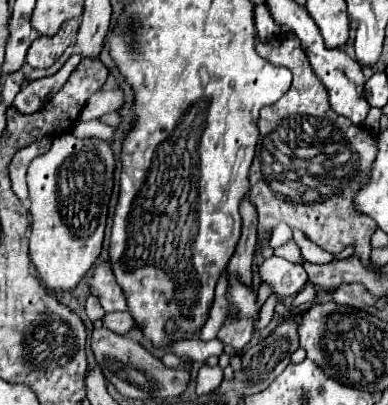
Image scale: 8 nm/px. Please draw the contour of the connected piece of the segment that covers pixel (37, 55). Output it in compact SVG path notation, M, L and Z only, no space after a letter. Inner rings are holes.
M66 21L62 23L60 31L56 35L40 35L28 49L26 63L36 69L48 69L52 67L62 53L66 51L68 45L72 45L74 33L78 29L78 21Z

